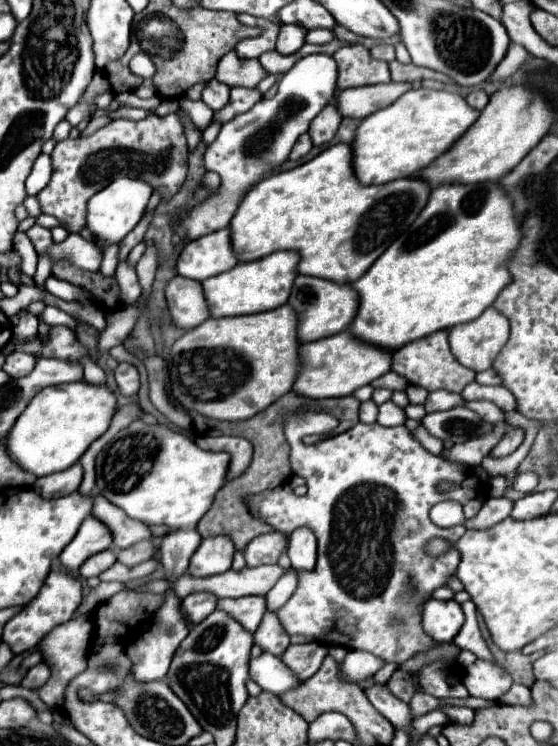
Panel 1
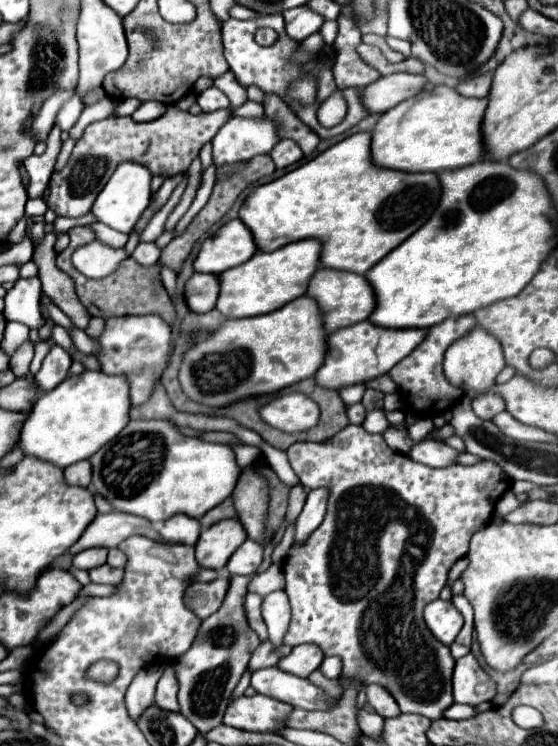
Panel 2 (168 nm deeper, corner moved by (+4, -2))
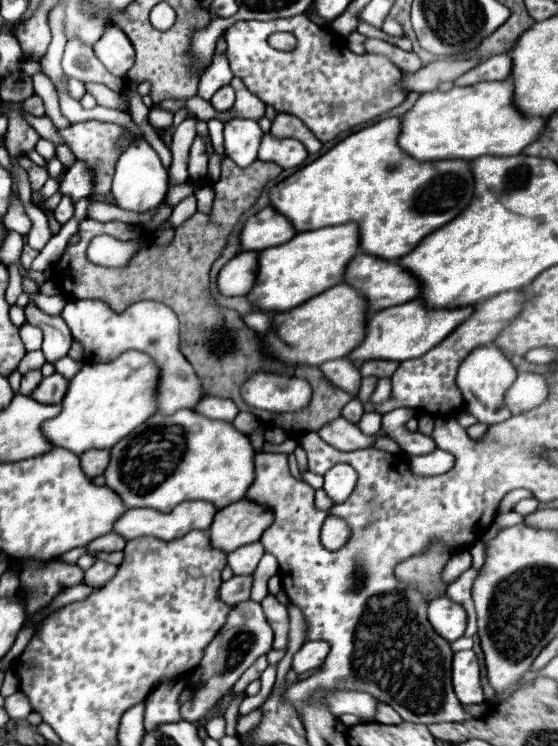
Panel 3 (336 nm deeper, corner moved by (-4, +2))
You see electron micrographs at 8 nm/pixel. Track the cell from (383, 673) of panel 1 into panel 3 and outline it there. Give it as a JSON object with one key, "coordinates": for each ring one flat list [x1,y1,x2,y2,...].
{"coordinates":[[330,691,324,693,322,701,336,717,352,713,362,721,374,721,378,705,378,701,370,693,360,693,360,691]]}

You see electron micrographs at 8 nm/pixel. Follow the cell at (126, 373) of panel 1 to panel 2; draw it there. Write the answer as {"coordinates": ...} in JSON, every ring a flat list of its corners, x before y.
{"coordinates":[[128,315,106,319,106,329,98,337,102,343,100,363,106,375,124,375,130,385,130,403,142,405,148,401,154,383,162,377,162,371,168,363,168,345,170,345,170,325,160,319,160,315]]}

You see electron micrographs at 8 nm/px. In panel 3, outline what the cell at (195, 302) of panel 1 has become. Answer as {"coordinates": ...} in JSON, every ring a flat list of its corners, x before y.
{"coordinates":[[238,253,224,265,218,275,218,289,222,295,246,295,256,281,256,259,258,253]]}

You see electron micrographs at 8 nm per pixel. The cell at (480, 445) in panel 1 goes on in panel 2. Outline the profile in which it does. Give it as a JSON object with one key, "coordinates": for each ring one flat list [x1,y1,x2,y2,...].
{"coordinates":[[420,441,408,453,414,461,420,461,430,467,448,467,454,465,460,457,460,451,448,447,444,441]]}

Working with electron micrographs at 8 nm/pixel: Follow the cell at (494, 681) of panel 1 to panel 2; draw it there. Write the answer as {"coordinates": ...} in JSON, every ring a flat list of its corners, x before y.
{"coordinates":[[472,653,456,661,452,685,454,685,454,701,462,705,476,707,478,703,492,701,496,695,496,683,478,665]]}

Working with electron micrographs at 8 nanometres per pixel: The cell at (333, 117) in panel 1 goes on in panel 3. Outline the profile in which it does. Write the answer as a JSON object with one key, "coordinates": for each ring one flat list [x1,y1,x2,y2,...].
{"coordinates":[[278,113,270,131,272,131,272,135,278,135,278,137,296,137,298,141,304,143,304,147,310,153,316,153,322,147,322,143,314,137,314,133,300,119,296,119,294,115]]}

